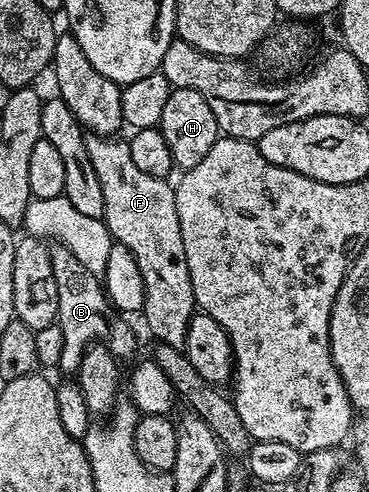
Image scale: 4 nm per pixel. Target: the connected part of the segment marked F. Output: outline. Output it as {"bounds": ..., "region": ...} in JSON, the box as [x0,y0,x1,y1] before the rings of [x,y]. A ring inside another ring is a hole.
{"bounds":[86,134,197,347],"region":[[[89,134],[86,137],[87,156],[91,156],[91,168],[99,176],[103,187],[103,208],[105,227],[113,237],[114,243],[123,245],[135,260],[143,280],[143,317],[145,326],[154,334],[154,339],[167,340],[170,346],[184,347],[187,324],[193,318],[197,301],[191,288],[191,272],[187,272],[187,252],[183,252],[183,232],[179,232],[179,212],[175,208],[175,189],[166,179],[147,176],[135,165],[128,141],[117,136]]]}

